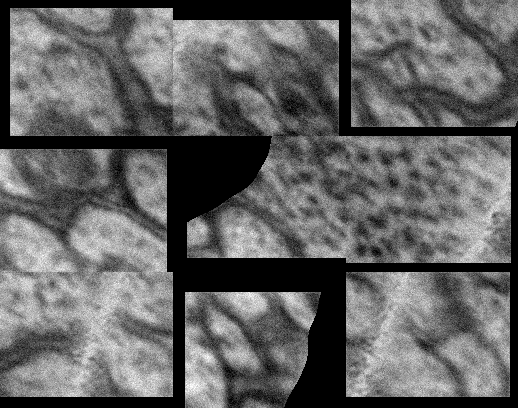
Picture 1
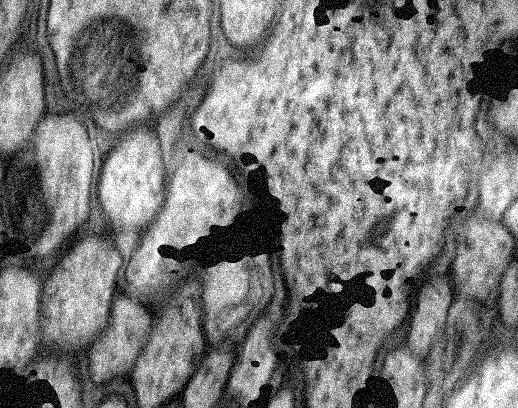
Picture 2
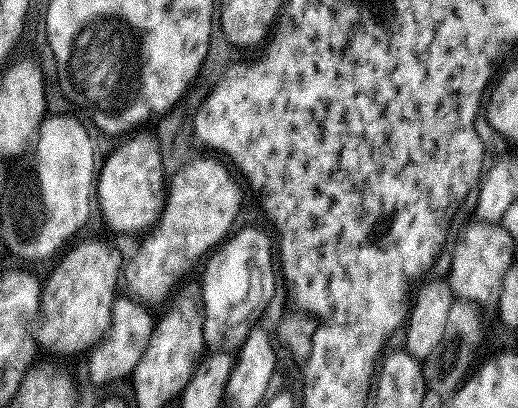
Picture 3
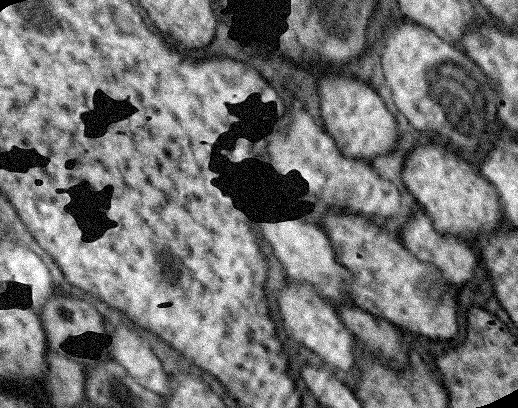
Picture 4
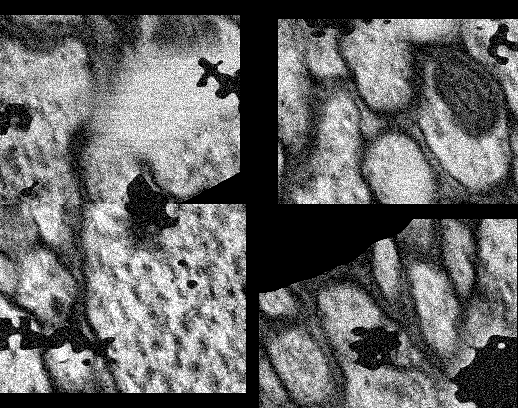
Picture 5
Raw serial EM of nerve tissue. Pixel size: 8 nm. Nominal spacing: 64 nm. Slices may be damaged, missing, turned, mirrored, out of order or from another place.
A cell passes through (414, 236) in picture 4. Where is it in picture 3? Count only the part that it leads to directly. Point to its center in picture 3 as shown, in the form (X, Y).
(114, 360)

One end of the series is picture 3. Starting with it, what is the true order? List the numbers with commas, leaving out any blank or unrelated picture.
3, 2, 1, 5, 4

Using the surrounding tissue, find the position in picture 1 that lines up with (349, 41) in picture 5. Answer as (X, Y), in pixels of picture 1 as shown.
(442, 376)

